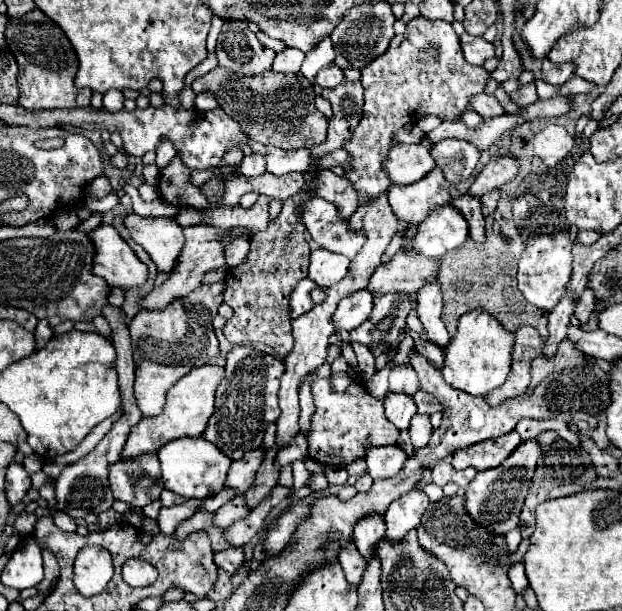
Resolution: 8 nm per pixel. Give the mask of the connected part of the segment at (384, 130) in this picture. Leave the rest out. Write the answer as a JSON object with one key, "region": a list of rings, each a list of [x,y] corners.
{"region":[[[423,16],[411,20],[403,40],[393,40],[383,56],[377,56],[361,70],[361,84],[365,88],[365,116],[355,128],[345,150],[351,152],[351,170],[345,172],[359,200],[375,198],[391,186],[383,162],[391,150],[391,136],[403,122],[415,122],[423,116],[437,116],[439,120],[461,122],[461,114],[471,110],[471,98],[485,92],[491,78],[483,66],[471,66],[463,58],[459,36],[453,26],[443,20],[427,20]]]}

